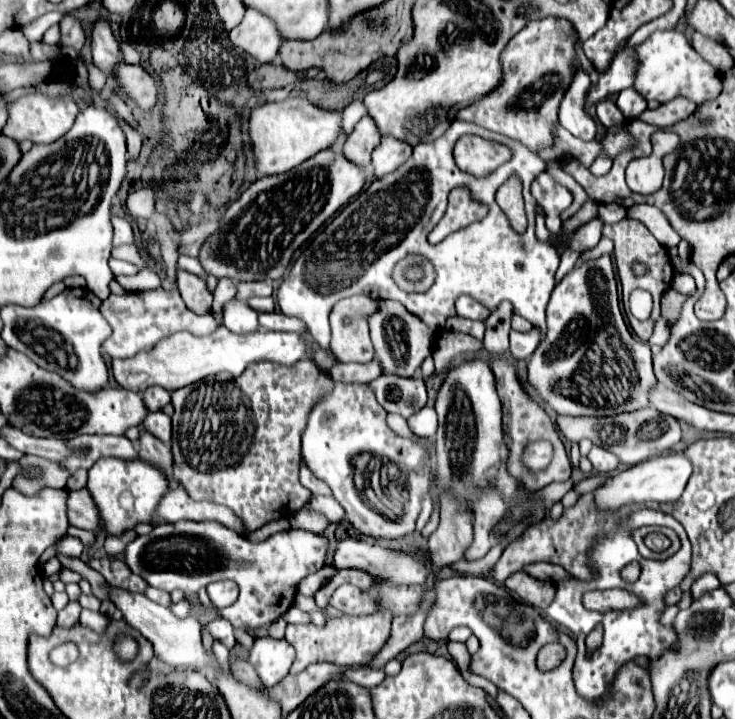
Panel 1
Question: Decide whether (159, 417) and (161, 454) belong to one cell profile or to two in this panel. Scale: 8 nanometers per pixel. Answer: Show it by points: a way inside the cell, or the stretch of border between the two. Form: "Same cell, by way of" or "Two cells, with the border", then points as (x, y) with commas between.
Two cells, with the border (142, 426), (147, 431), (150, 431), (155, 437), (158, 437), (161, 441), (163, 441), (163, 443), (171, 444)

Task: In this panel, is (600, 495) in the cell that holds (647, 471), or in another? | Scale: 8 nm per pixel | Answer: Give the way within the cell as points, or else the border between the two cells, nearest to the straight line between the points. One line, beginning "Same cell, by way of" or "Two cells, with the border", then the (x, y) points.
Same cell, by way of (622, 494)

